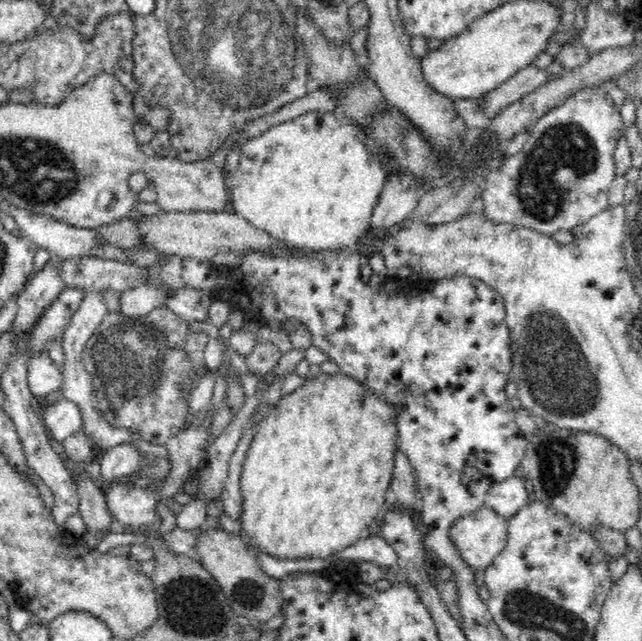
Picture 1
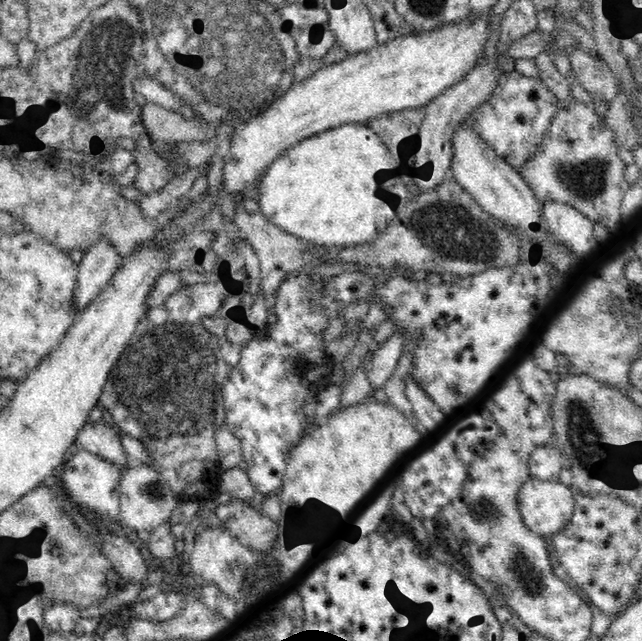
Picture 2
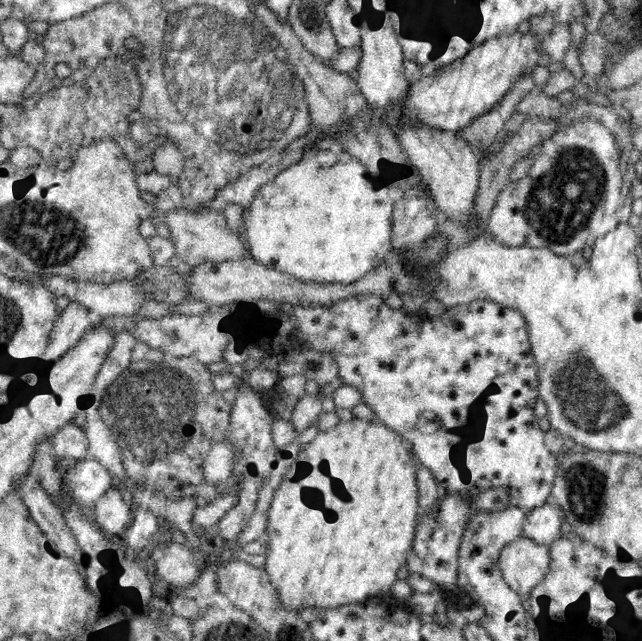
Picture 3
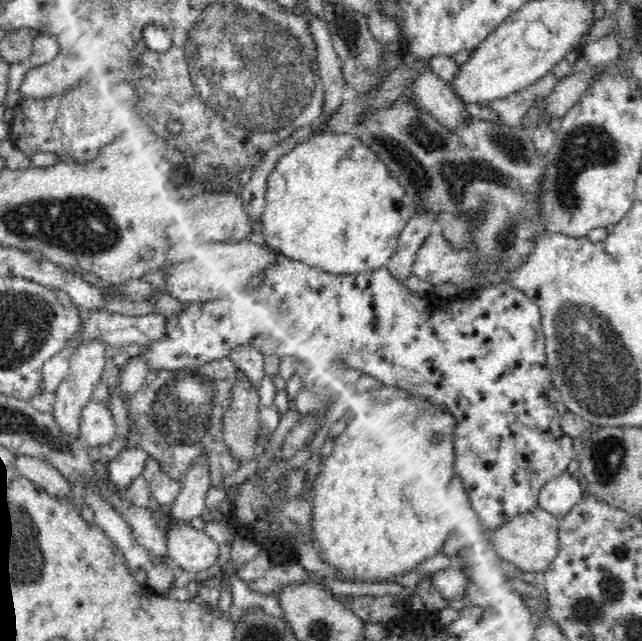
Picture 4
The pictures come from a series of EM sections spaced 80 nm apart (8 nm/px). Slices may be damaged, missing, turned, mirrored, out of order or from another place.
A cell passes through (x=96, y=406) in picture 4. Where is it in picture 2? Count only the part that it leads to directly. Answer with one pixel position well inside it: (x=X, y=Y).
(x=99, y=439)

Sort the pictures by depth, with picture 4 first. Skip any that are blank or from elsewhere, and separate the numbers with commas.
4, 1, 3, 2

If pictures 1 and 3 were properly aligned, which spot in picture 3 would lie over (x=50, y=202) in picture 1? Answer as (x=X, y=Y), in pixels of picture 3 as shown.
(x=65, y=261)

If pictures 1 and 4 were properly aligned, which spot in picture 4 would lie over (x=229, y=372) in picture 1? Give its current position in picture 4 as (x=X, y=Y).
(x=282, y=412)

